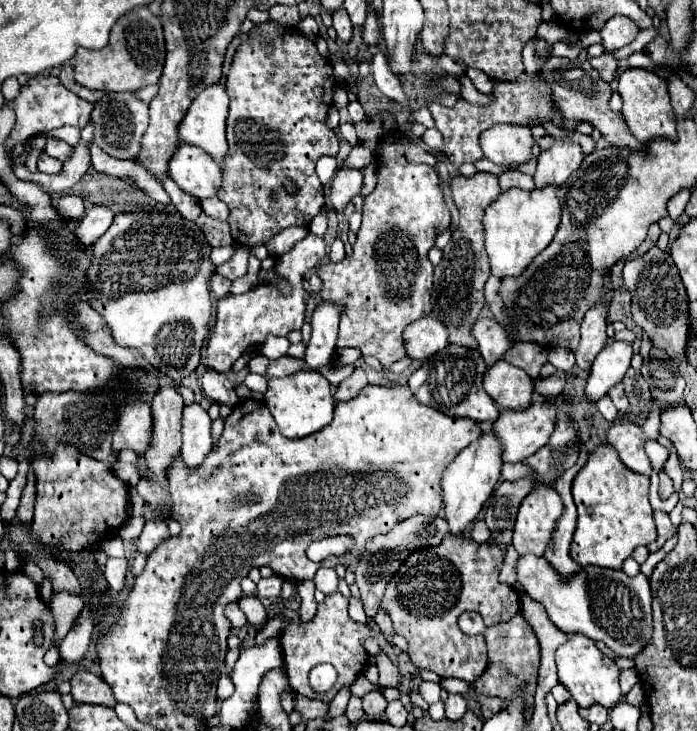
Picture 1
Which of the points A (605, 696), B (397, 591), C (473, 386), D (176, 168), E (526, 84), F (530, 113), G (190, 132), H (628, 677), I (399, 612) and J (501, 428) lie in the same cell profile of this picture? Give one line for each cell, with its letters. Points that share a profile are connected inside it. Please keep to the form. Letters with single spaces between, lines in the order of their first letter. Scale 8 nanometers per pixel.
A
B I
C
D
E F
G
H
J

